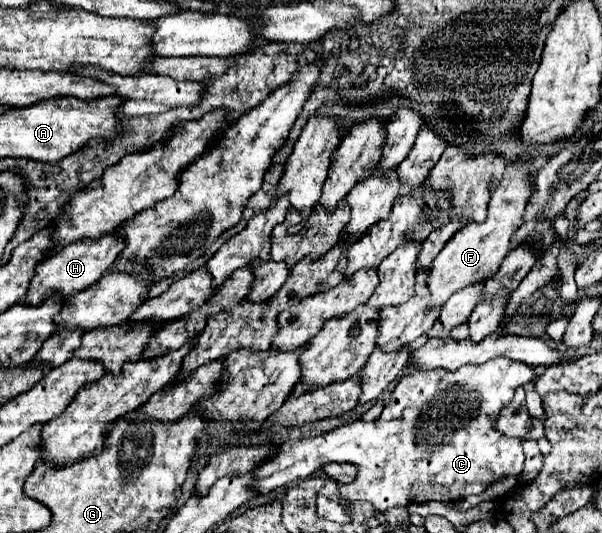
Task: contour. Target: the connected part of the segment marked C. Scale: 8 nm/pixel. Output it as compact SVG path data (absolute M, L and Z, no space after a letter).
M496 357L482 365L464 365L456 371L414 371L412 375L406 375L398 381L390 401L384 407L384 413L376 421L354 421L314 439L296 439L280 445L278 455L256 469L258 493L268 495L282 485L306 479L310 473L330 461L352 463L358 467L356 479L352 483L339 484L341 497L349 501L372 503L374 509L382 513L388 511L388 507L426 501L454 503L460 497L482 493L494 481L508 475L520 475L524 469L522 439L502 435L494 429L494 423L498 411L512 401L514 389L530 383L534 375L534 367L506 357Z

